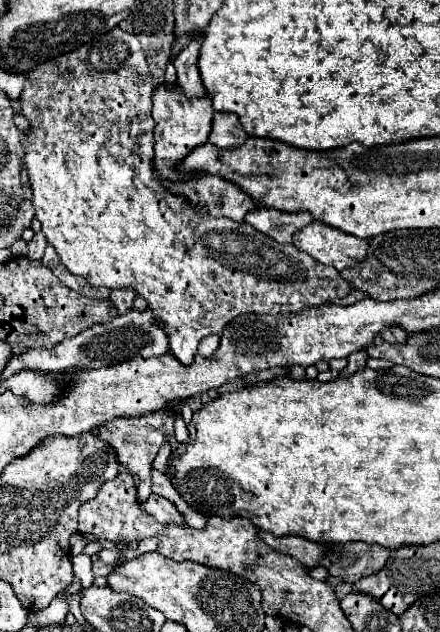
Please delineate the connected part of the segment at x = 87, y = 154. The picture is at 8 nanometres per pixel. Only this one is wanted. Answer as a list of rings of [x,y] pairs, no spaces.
[[[113,28],[111,32],[103,34],[103,38],[95,38],[95,42],[85,42],[83,46],[59,54],[57,58],[51,58],[51,62],[37,64],[31,72],[25,74],[25,86],[21,92],[21,114],[29,122],[29,134],[23,140],[23,150],[25,150],[25,168],[31,180],[31,202],[35,208],[35,218],[41,222],[41,232],[47,236],[47,242],[57,250],[61,262],[67,266],[67,270],[75,276],[83,276],[89,284],[93,286],[107,286],[107,288],[127,288],[133,286],[137,294],[141,294],[147,302],[153,314],[165,324],[165,330],[169,334],[171,348],[169,352],[181,362],[181,364],[191,364],[199,342],[213,334],[219,334],[231,318],[247,312],[255,314],[289,314],[289,312],[299,312],[307,306],[319,306],[319,304],[329,304],[335,298],[345,298],[351,292],[351,286],[343,282],[339,272],[335,268],[323,266],[313,262],[313,258],[293,244],[277,244],[275,240],[259,234],[253,226],[249,224],[237,224],[227,218],[211,218],[211,216],[199,216],[195,206],[189,202],[183,204],[181,196],[171,194],[167,188],[163,188],[155,178],[153,178],[153,118],[151,118],[151,94],[155,90],[153,76],[149,72],[149,64],[145,60],[143,48],[139,46],[139,40],[121,30]]]

